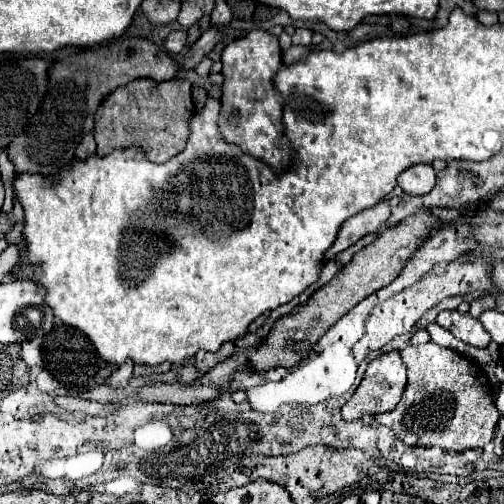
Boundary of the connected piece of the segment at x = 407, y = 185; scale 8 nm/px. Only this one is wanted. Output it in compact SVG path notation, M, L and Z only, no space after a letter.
M429 164L411 166L411 170L405 170L403 174L399 174L397 184L403 188L405 194L421 196L421 194L427 194L435 186L435 172Z

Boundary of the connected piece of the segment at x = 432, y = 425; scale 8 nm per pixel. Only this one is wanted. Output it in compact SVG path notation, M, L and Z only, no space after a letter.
M433 342L405 346L401 360L407 366L405 392L391 412L375 416L379 424L391 428L407 446L437 446L447 452L483 448L493 440L501 414L495 408L491 384L487 384L479 364Z

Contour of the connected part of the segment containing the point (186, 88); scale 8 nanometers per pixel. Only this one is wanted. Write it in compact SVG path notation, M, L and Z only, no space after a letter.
M149 78L133 80L109 94L95 114L93 136L97 142L97 156L103 158L117 148L141 148L151 162L167 162L185 148L193 112L191 82L187 78L171 78L167 82Z

